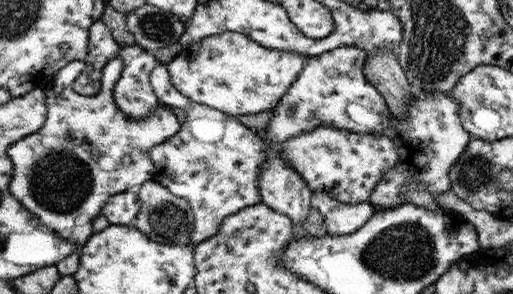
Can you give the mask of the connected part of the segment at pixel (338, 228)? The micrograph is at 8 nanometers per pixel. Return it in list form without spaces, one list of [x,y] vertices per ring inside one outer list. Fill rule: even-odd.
[[[314,191],[311,205],[324,216],[327,234],[330,236],[348,236],[355,233],[376,212],[368,201],[356,205],[345,204],[325,191]]]

